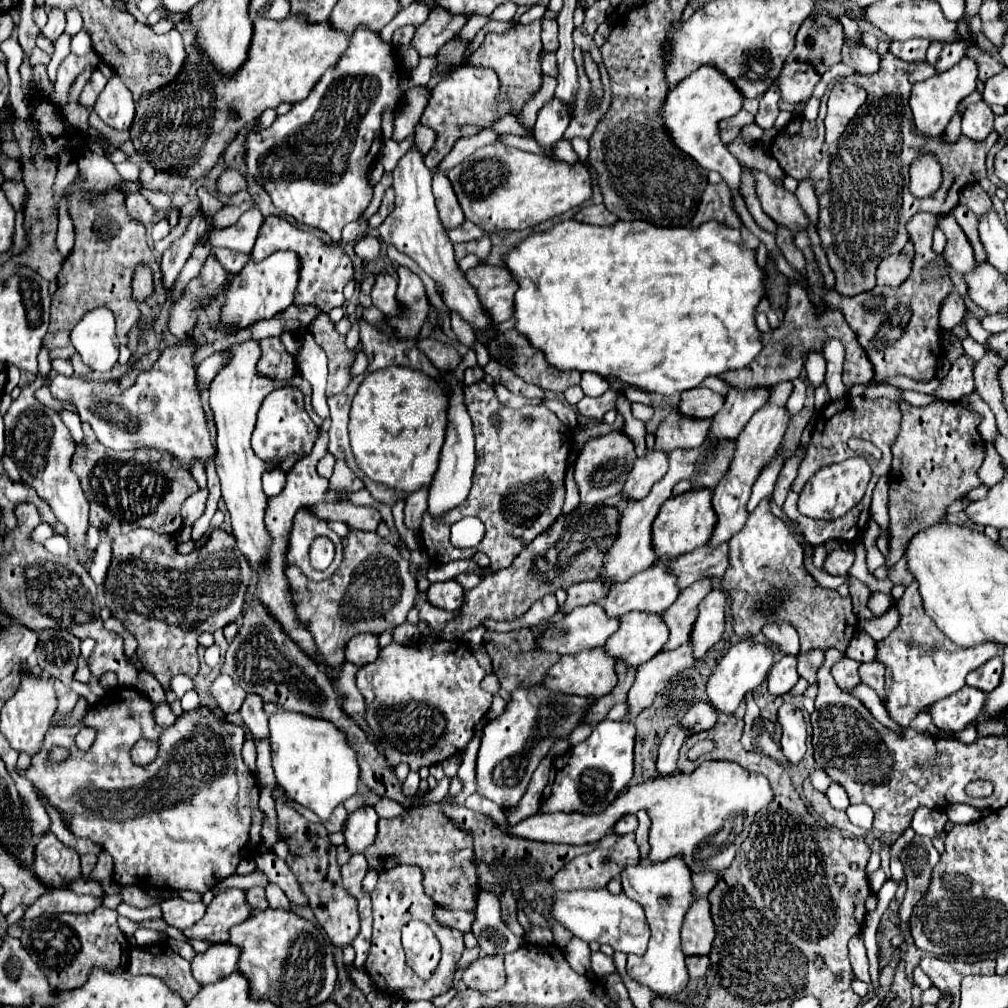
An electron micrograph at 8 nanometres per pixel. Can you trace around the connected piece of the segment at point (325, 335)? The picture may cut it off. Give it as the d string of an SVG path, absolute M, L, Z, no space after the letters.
M319 314L309 326L315 342L325 350L329 358L329 380L327 380L327 396L341 394L341 390L351 380L349 368L355 360L355 352L349 352L345 346L345 338L337 334L335 324L327 314Z

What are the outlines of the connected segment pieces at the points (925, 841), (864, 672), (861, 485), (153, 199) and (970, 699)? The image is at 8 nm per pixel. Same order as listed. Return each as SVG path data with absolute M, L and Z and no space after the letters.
M915 836L903 848L899 860L903 864L905 880L907 880L907 894L899 908L899 918L901 918L901 922L909 922L913 908L927 892L927 886L931 880L931 870L939 862L939 852L933 848L931 838Z
M861 664L859 678L863 684L871 686L877 694L883 694L883 666L879 664Z
M859 456L849 458L847 462L841 462L841 464L825 466L817 470L803 486L797 506L805 516L817 518L817 520L833 520L837 516L845 516L863 498L869 478L871 478L871 468L865 462L865 458L859 458Z
M141 185L141 193L149 200L154 208L165 208L169 206L171 199L160 191L146 190L146 188Z
M963 686L963 690L951 694L951 698L945 698L943 702L937 702L929 712L937 728L943 728L945 732L959 732L981 714L983 702L985 694L981 690Z

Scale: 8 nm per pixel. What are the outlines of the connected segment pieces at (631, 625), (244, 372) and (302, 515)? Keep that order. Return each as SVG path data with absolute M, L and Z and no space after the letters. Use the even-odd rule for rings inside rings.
M625 614L619 622L619 628L617 632L605 642L605 654L613 660L623 660L627 666L633 666L637 668L639 664L647 662L649 658L653 658L661 648L663 644L667 642L667 626L663 626L661 622L661 616L655 616L655 614Z
M255 340L237 344L237 346L229 348L229 352L231 352L231 362L215 376L211 390L209 390L211 410L215 416L215 424L217 424L215 468L217 468L217 474L221 480L223 500L231 514L231 526L233 526L233 536L237 540L237 546L239 546L241 554L247 558L253 572L259 572L267 566L267 558L269 558L269 550L271 550L271 536L263 522L263 516L267 510L267 496L261 488L261 476L265 472L275 470L277 462L261 460L251 448L251 434L253 434L253 428L257 422L257 412L259 412L263 400L267 398L267 394L271 394L275 388L281 388L283 384L293 384L295 388L299 388L303 392L305 410L307 410L307 414L311 414L311 420L315 422L317 428L323 424L323 420L311 408L311 384L305 378L301 378L301 374L295 374L287 382L283 382L283 380L275 382L269 378L261 378L257 374L255 366L257 366L257 360L261 358L261 350Z
M303 508L303 510L299 510L299 514L295 516L295 522L293 522L287 560L289 560L289 566L299 566L307 574L307 578L311 578L311 580L315 580L315 582L327 580L339 568L339 564L343 560L341 538L327 528L327 522L315 518L309 510ZM315 536L327 536L335 544L335 560L331 562L329 572L315 570L309 564L309 548L311 548L311 542L313 542Z

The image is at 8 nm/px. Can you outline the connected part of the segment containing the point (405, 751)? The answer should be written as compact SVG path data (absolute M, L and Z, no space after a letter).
M439 640L439 642L435 642L435 646L419 646L419 648L417 648L417 646L401 646L401 644L395 644L395 642L391 642L389 646L385 646L385 648L379 652L379 658L377 658L375 662L363 666L363 668L357 672L357 688L359 688L359 692L363 694L365 704L367 704L367 716L365 716L365 718L367 718L367 724L369 724L369 728L377 734L377 738L381 740L381 748L383 748L383 752L385 752L385 756L387 756L387 762L389 762L391 766L397 766L397 764L401 764L401 762L407 762L407 764L411 766L411 770L419 770L419 768L423 768L423 766L439 764L439 762L443 762L445 758L463 752L463 750L467 748L469 740L473 738L473 728L475 728L475 724L487 714L487 710L489 710L489 706L491 706L491 702L493 702L493 696L487 694L487 692L481 688L481 680L483 680L483 678L485 678L483 670L479 670L479 664L475 662L469 646L463 644L463 642L445 642L445 640Z

